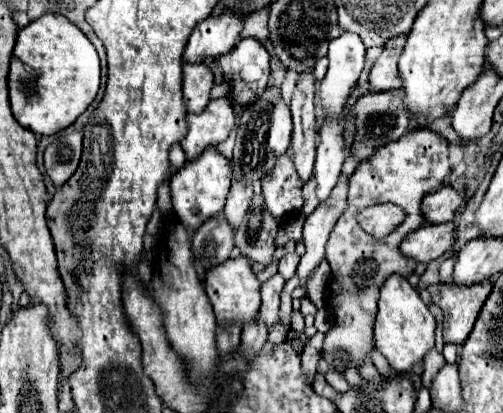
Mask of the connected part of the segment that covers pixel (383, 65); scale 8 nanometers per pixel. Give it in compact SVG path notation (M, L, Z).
M400 34L386 42L382 56L376 60L376 64L370 70L370 90L392 90L400 88L400 74L398 74L398 58L406 44L406 34Z

